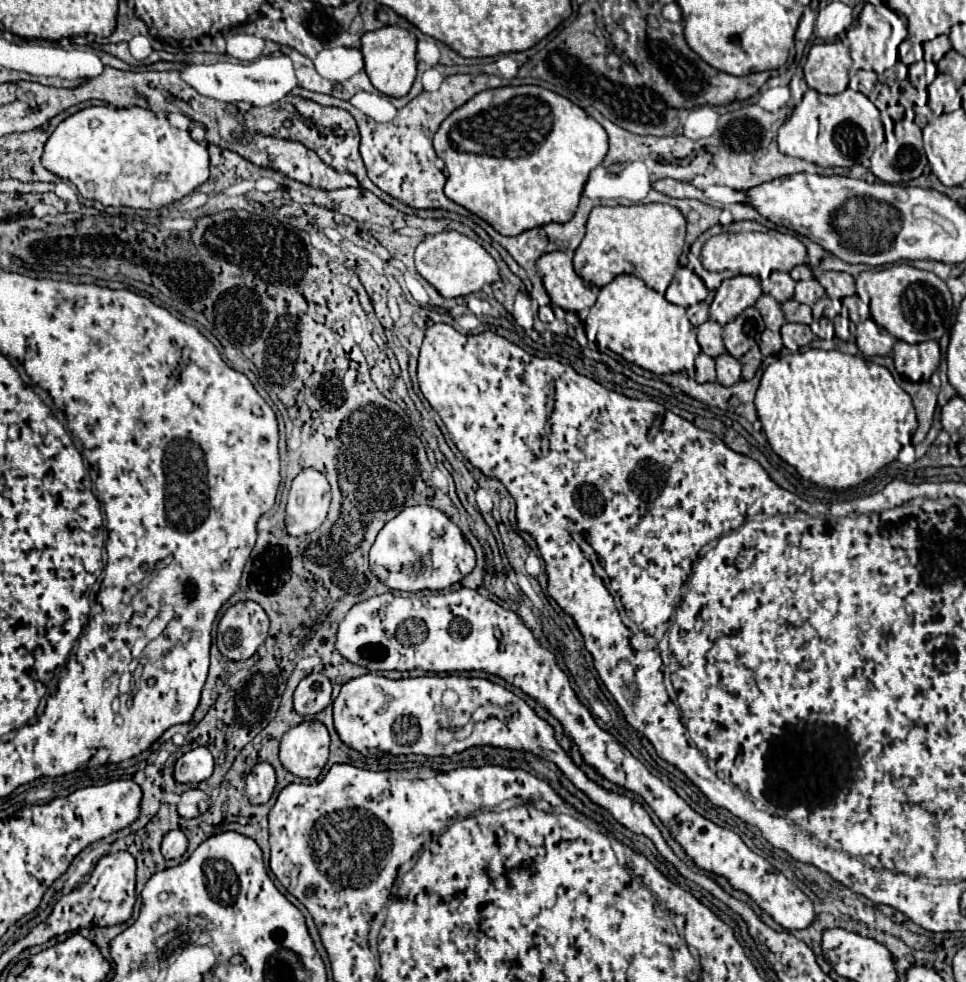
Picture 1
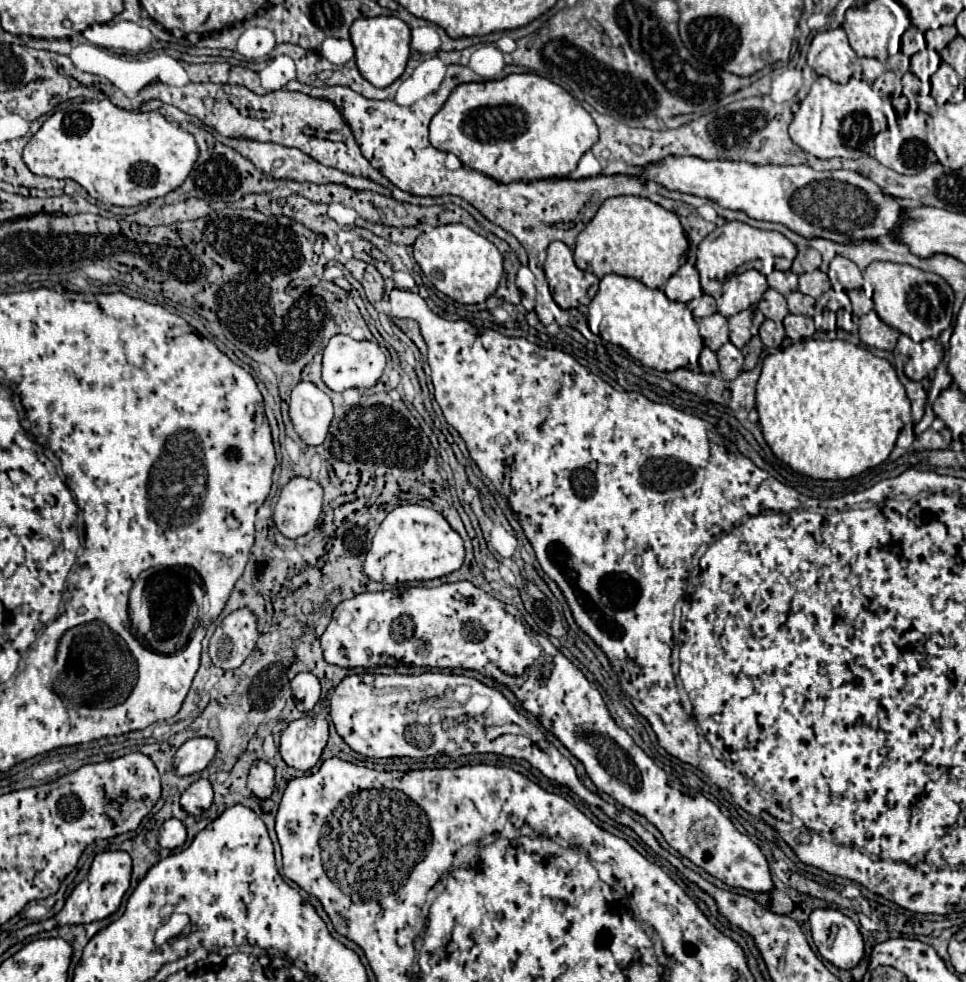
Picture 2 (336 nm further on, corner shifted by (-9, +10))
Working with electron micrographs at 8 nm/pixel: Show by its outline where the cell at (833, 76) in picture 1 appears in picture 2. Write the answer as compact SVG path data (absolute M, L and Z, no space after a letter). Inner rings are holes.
M839 29L817 33L807 53L807 65L835 83L847 83L853 75L853 63L857 55L847 41L847 33Z

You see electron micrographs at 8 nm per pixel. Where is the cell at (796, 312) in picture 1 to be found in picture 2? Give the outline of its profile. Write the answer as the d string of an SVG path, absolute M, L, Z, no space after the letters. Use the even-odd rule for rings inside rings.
M793 291L793 293L787 295L787 303L789 303L789 313L807 315L807 317L815 315L815 299L809 297L809 295Z

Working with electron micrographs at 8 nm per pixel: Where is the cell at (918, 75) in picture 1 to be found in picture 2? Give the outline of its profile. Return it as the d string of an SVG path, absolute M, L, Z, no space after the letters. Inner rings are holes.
M925 49L910 58L910 71L919 77L931 77L942 61L939 54L931 49Z

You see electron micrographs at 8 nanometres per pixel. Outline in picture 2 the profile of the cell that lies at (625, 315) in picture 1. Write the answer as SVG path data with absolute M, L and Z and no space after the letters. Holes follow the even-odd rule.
M615 273L605 275L595 299L588 305L587 322L593 334L623 347L645 367L653 367L657 371L675 371L681 367L699 370L703 339L691 309L685 303L669 301L663 291L649 289L637 279Z

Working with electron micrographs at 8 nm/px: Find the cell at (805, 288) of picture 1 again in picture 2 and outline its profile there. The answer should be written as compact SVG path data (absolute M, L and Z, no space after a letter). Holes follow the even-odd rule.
M811 271L811 273L803 273L799 275L799 291L811 297L821 297L825 291L831 289L831 281L827 277L827 273L823 271Z

